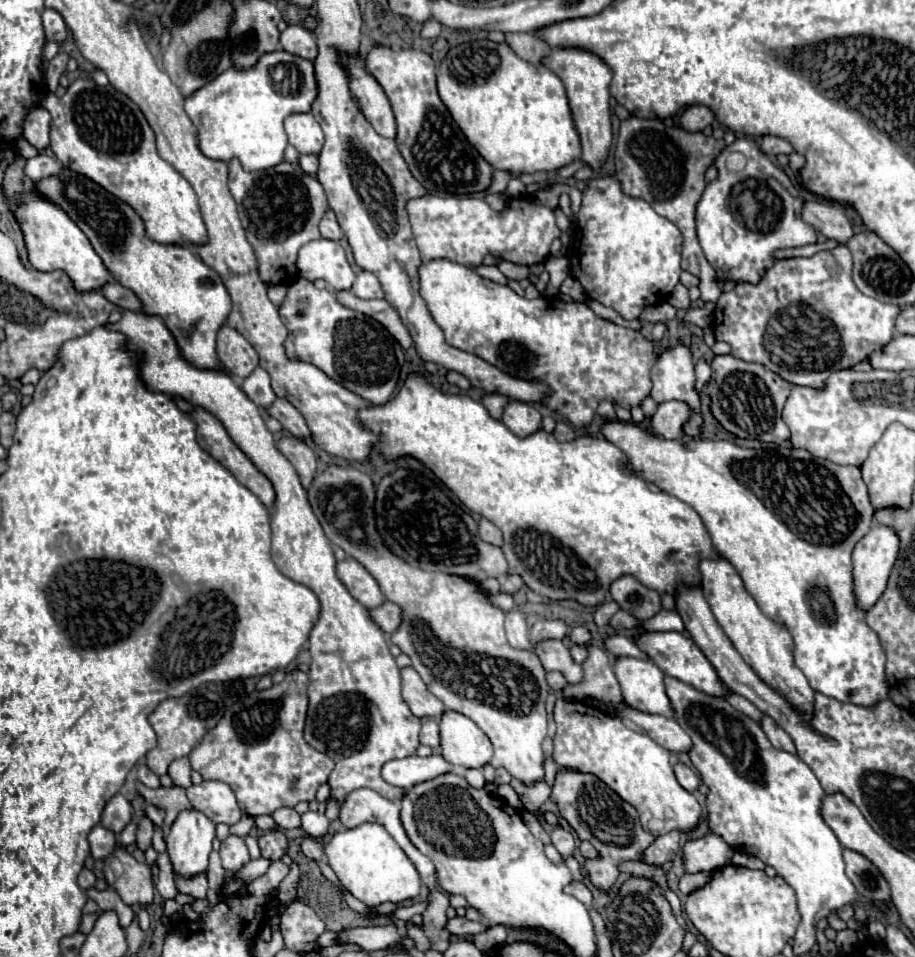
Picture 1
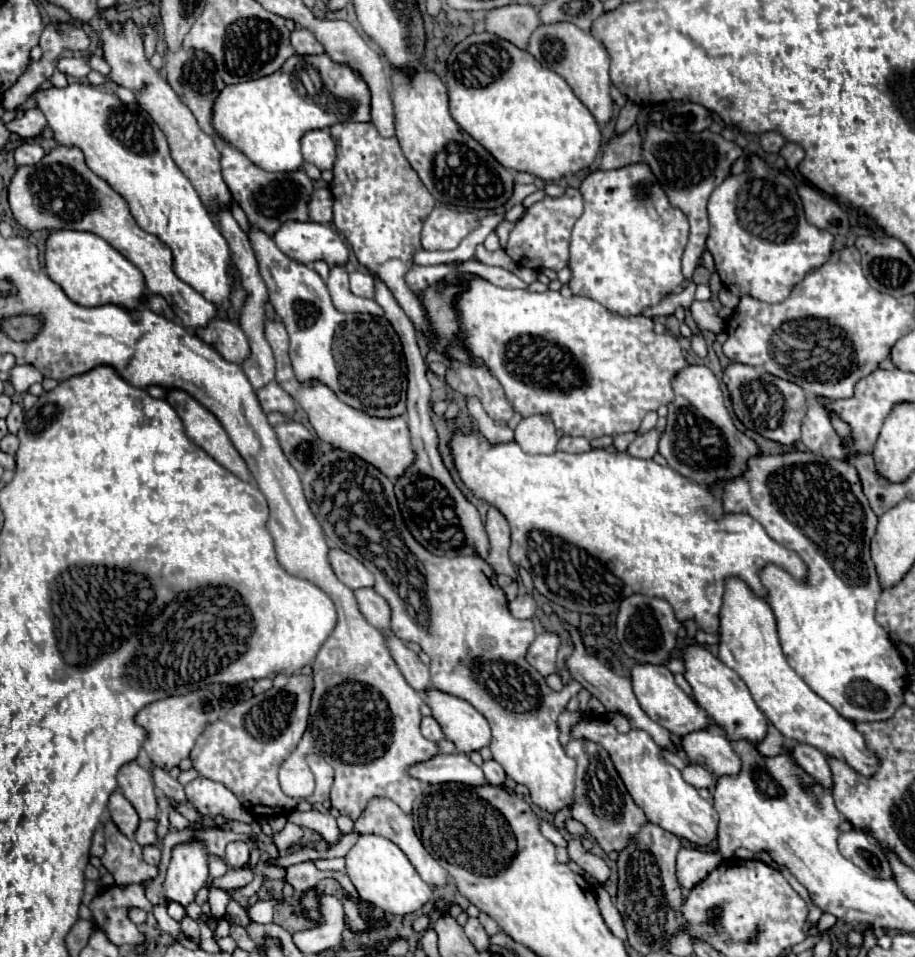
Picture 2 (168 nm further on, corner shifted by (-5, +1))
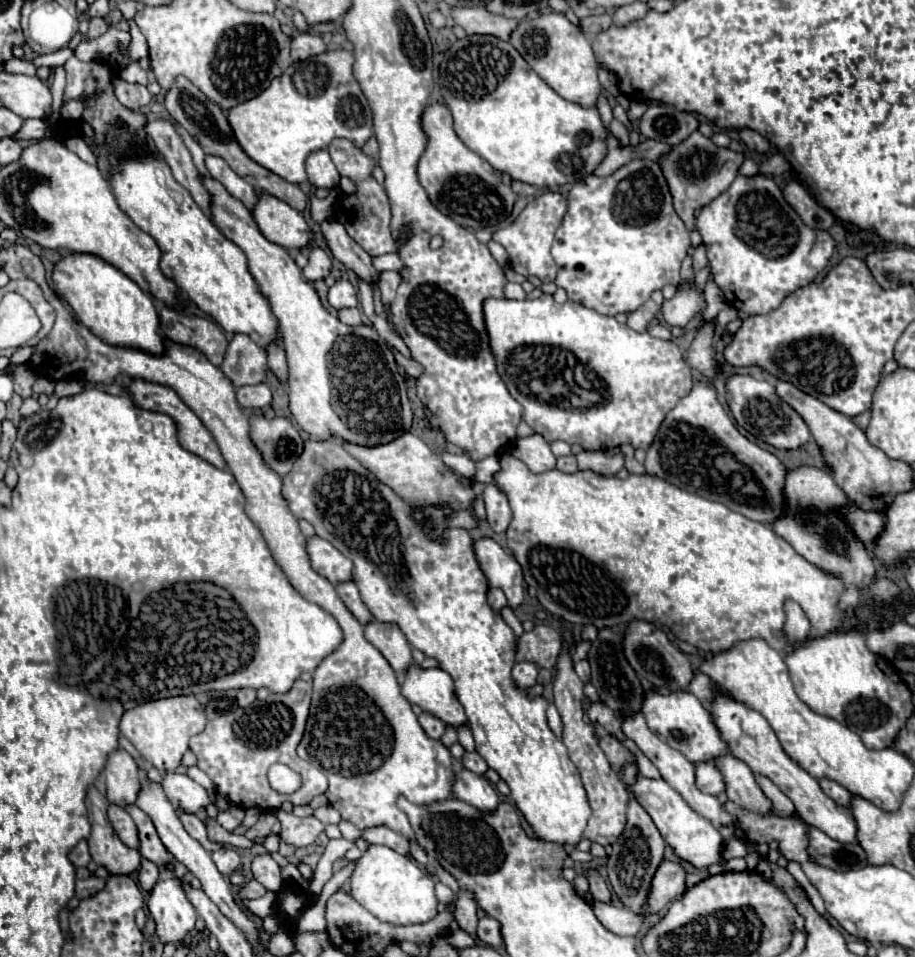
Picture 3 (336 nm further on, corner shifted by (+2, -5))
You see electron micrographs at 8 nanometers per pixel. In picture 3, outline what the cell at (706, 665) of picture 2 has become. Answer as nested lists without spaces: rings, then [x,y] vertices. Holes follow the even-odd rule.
[[[717,695],[711,705],[711,713],[713,713],[715,725],[721,731],[721,737],[725,737],[725,741],[729,743],[731,755],[745,761],[755,773],[769,777],[793,801],[795,811],[805,823],[821,829],[825,835],[833,837],[835,841],[857,843],[857,823],[853,813],[837,805],[833,799],[829,799],[821,791],[817,779],[813,779],[795,761],[789,759],[789,755],[781,749],[773,729],[769,729],[769,723],[759,713],[753,713],[753,709],[745,709],[745,705],[735,701],[731,695],[727,697]]]

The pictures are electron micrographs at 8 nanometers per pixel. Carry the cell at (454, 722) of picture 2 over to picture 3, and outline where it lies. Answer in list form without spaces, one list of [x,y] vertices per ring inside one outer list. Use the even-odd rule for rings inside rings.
[[[411,665],[403,675],[401,691],[411,703],[417,703],[423,711],[441,717],[447,725],[459,727],[467,723],[465,709],[455,695],[451,675],[439,667],[423,669],[421,665]]]

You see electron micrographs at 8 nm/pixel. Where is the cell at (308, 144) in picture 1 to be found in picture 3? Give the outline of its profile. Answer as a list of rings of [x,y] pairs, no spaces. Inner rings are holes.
[[[325,149],[311,153],[305,161],[305,167],[307,167],[307,177],[309,177],[313,187],[333,189],[339,185],[341,177],[339,177],[339,173],[337,173],[337,169],[335,169],[335,165]]]

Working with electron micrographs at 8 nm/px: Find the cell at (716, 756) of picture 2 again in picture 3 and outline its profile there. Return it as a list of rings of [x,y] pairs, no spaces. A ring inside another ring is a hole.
[[[733,755],[729,757],[721,757],[721,761],[713,761],[727,783],[727,797],[729,801],[737,803],[741,809],[745,811],[753,811],[759,815],[767,815],[773,811],[773,803],[771,799],[765,797],[765,793],[761,791],[761,787],[757,785],[753,771],[739,759],[735,759]]]

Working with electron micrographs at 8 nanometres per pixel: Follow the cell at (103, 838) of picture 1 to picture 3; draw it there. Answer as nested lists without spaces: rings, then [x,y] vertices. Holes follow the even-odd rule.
[[[79,841],[71,853],[69,853],[69,859],[75,867],[85,867],[89,861],[91,861],[91,855],[89,855],[89,849],[87,849],[87,841]]]

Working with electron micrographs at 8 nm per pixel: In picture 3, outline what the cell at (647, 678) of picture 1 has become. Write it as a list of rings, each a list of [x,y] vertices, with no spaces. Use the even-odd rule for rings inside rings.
[[[651,691],[645,695],[643,715],[647,719],[649,729],[653,733],[659,733],[673,749],[683,753],[691,763],[713,761],[721,755],[729,755],[729,745],[723,741],[719,729],[715,727],[711,711],[705,709],[703,703],[691,693],[671,693],[665,697],[657,691]]]

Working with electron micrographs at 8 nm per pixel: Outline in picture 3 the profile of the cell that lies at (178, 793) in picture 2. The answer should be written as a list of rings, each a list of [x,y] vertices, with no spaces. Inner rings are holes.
[[[181,813],[181,823],[183,823],[183,827],[187,829],[187,833],[189,833],[193,839],[197,839],[197,841],[207,849],[207,851],[211,851],[211,849],[213,849],[213,845],[215,845],[215,843],[211,843],[211,841],[207,839],[205,823],[203,823],[197,815]]]

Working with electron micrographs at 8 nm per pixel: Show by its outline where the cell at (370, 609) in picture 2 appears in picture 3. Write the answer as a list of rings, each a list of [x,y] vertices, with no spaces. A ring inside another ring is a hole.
[[[343,581],[343,583],[337,583],[335,585],[335,591],[337,595],[341,597],[341,601],[347,605],[347,609],[355,615],[355,619],[361,623],[361,625],[367,625],[371,621],[371,613],[369,609],[365,607],[365,603],[361,601],[359,597],[359,589],[353,581]]]

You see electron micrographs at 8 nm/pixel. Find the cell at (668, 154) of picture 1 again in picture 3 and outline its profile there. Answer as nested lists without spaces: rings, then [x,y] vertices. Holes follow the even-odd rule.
[[[693,131],[683,143],[679,143],[667,155],[661,157],[659,165],[669,183],[669,191],[673,195],[673,207],[675,207],[677,215],[683,219],[683,223],[687,225],[687,229],[695,229],[693,213],[699,207],[713,201],[733,183],[733,179],[739,175],[739,167],[743,161],[745,161],[743,153],[735,153],[731,149],[717,147],[701,131]]]

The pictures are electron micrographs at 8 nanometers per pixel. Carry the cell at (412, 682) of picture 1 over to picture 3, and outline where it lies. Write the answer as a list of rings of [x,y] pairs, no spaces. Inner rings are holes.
[[[369,621],[365,625],[365,639],[383,653],[395,671],[405,673],[411,665],[411,645],[397,625]]]

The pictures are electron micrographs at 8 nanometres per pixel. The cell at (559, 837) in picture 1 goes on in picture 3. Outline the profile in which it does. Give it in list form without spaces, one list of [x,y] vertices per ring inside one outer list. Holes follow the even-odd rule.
[[[589,871],[589,885],[591,885],[591,895],[595,901],[601,901],[601,903],[611,903],[611,891],[607,887],[607,883],[595,873],[595,871]]]

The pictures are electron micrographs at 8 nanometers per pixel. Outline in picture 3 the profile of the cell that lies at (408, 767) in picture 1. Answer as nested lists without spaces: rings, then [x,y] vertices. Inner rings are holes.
[[[457,767],[457,781],[453,791],[457,799],[473,805],[483,813],[495,813],[497,805],[501,803],[497,789],[485,777],[469,773],[463,767]]]

